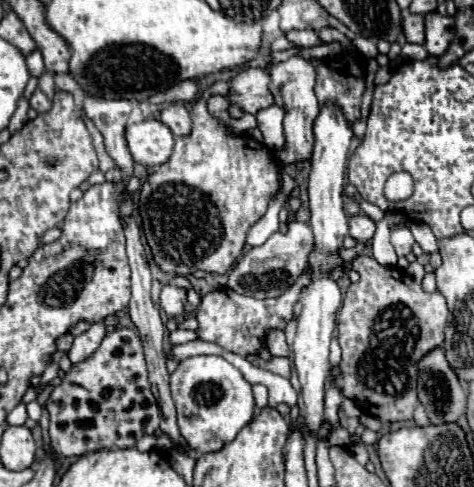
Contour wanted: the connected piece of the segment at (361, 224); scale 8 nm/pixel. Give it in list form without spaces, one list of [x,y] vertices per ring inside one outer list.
[[[354,215],[350,217],[348,221],[350,225],[350,235],[356,239],[356,241],[370,241],[374,237],[374,231],[376,231],[376,223],[368,217],[368,215]]]

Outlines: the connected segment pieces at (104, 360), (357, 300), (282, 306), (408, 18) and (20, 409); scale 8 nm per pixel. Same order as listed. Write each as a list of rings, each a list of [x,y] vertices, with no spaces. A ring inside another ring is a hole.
[[[118,327],[114,333],[106,335],[98,351],[90,359],[78,365],[72,365],[72,369],[64,375],[62,383],[52,391],[48,399],[48,413],[50,413],[52,449],[64,457],[80,457],[100,449],[134,447],[144,433],[154,433],[160,423],[160,411],[158,411],[156,399],[150,393],[140,337],[126,327]]]
[[[360,255],[354,261],[354,269],[360,273],[360,281],[352,283],[338,311],[338,341],[342,347],[342,379],[340,389],[352,401],[356,401],[366,413],[380,421],[408,421],[418,405],[418,359],[442,345],[438,333],[444,331],[448,319],[448,307],[440,293],[426,293],[420,283],[402,273],[400,267],[382,267],[374,257]]]
[[[304,271],[280,297],[274,297],[274,299],[254,299],[254,297],[238,295],[236,291],[230,291],[230,287],[222,287],[212,293],[206,293],[196,311],[198,339],[216,343],[222,349],[242,355],[242,357],[258,355],[258,351],[266,345],[268,333],[274,329],[284,331],[286,323],[294,319],[294,305],[298,303],[298,295],[310,283],[312,283],[310,273]]]
[[[406,13],[402,19],[402,31],[408,43],[418,43],[424,45],[424,17]]]
[[[20,403],[20,405],[6,417],[6,423],[8,423],[8,425],[24,425],[26,419],[28,419],[28,415],[26,415],[26,405]]]

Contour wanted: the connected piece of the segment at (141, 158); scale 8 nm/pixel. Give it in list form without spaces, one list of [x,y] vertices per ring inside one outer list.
[[[144,119],[126,127],[126,141],[132,159],[144,167],[166,163],[174,149],[172,131],[158,119]]]

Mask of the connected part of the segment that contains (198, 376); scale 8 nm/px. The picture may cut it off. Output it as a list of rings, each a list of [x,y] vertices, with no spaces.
[[[200,355],[180,361],[176,371],[170,375],[170,389],[178,411],[180,435],[186,439],[190,449],[200,455],[220,451],[254,419],[256,403],[252,385],[224,357]]]

